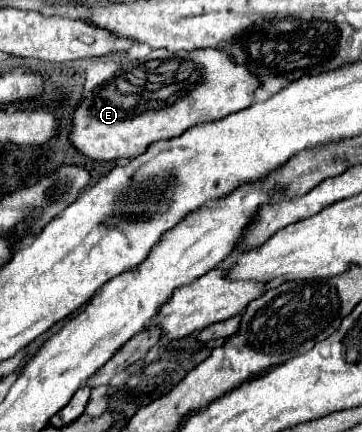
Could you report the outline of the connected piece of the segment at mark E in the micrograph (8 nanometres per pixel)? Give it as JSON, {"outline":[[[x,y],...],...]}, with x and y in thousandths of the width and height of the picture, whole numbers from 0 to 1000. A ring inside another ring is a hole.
{"outline":[[[572,111],[483,125],[423,116],[412,130],[345,148],[224,231],[202,264],[191,324],[257,370],[373,366],[434,324],[494,315],[550,282],[610,278],[693,245],[715,199],[715,181],[682,153],[649,148],[638,125],[616,116]]]}

